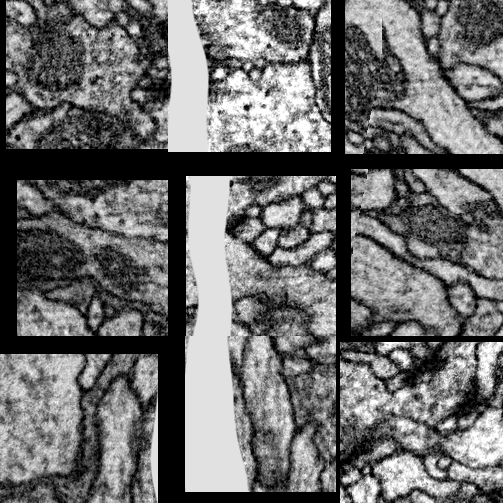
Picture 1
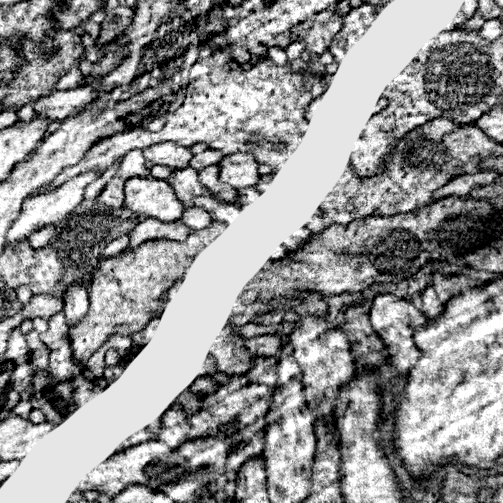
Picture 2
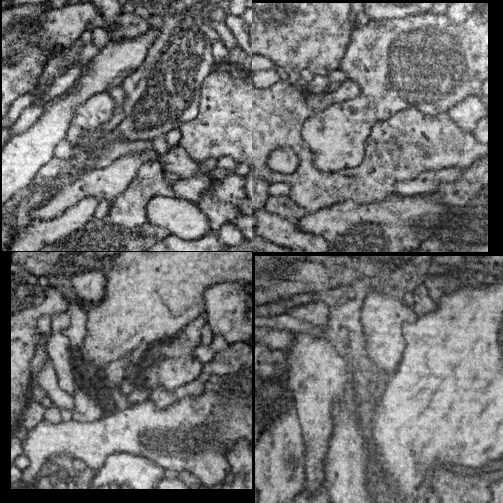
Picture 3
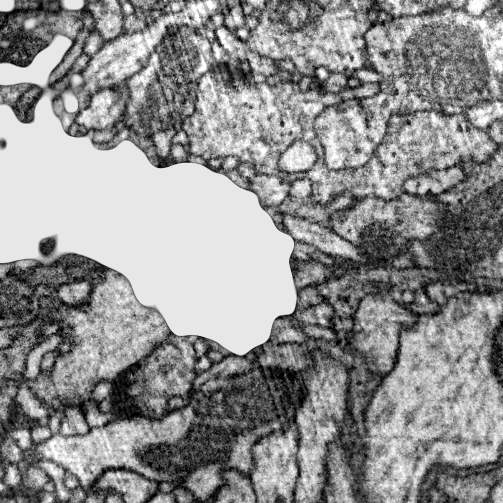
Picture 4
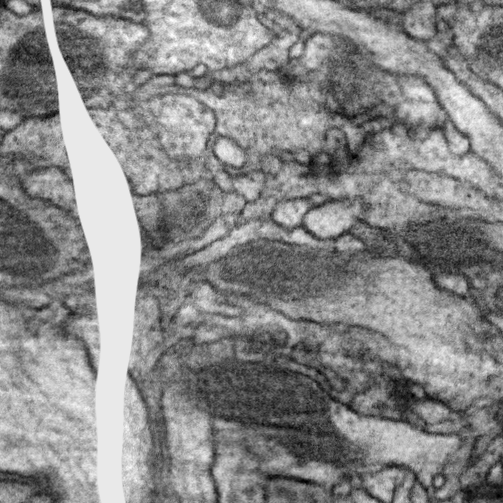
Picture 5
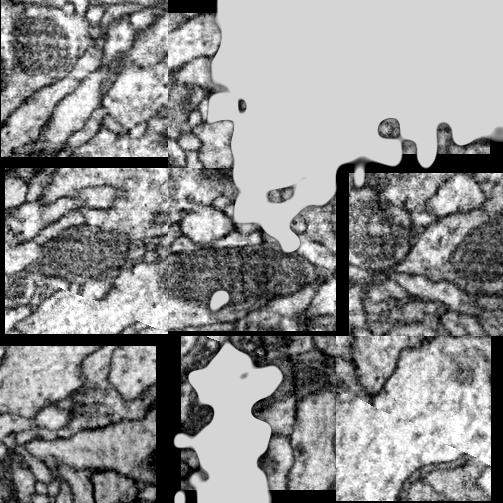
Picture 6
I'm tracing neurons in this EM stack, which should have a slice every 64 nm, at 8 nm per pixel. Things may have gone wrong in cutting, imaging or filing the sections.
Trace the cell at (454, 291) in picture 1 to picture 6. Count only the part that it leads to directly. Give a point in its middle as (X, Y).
(92, 291)

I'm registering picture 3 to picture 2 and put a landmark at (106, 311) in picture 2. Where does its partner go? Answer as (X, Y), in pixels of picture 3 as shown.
(129, 307)

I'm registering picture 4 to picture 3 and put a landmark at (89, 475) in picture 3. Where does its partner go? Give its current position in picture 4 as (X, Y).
(79, 490)

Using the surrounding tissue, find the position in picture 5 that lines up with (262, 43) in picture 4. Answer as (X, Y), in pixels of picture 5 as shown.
(256, 40)

